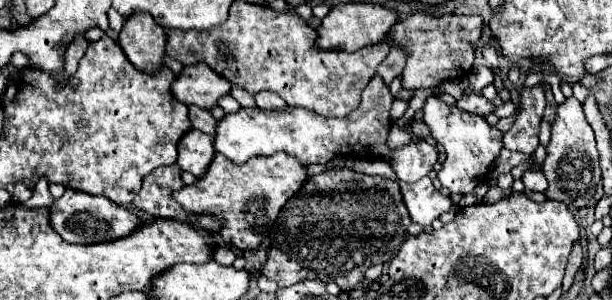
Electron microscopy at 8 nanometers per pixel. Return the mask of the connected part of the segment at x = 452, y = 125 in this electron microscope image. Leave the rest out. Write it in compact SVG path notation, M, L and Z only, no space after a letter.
M429 97L425 101L425 117L423 121L429 125L431 135L445 147L445 163L443 169L437 173L441 185L449 189L451 193L465 195L473 191L479 183L485 181L489 167L499 157L499 151L503 149L503 133L497 127L491 127L483 117L471 115L467 111L459 111L459 107L449 107L439 97Z

